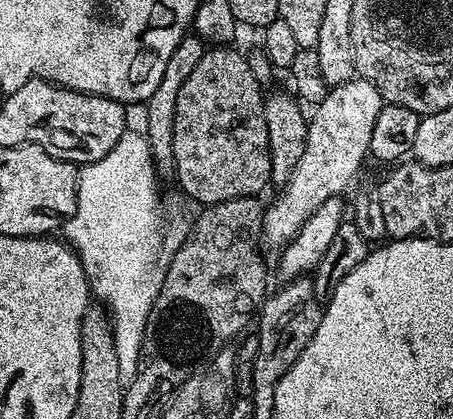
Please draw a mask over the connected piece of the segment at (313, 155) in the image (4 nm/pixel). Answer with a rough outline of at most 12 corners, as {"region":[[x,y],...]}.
{"region":[[370,81],[334,85],[307,147],[268,202],[263,241],[288,245],[369,157],[383,102]]}

